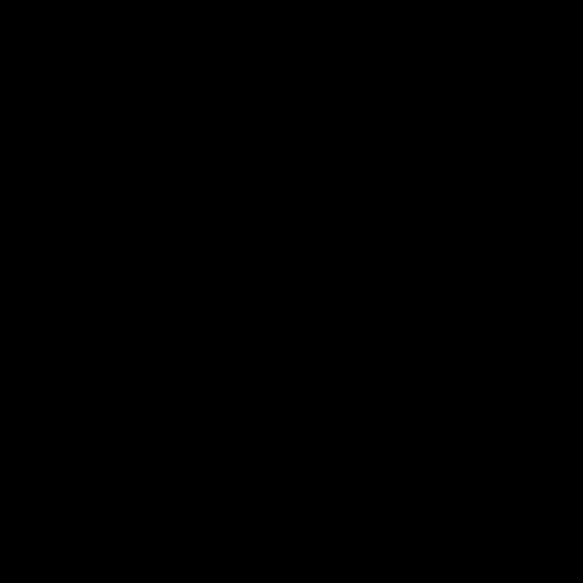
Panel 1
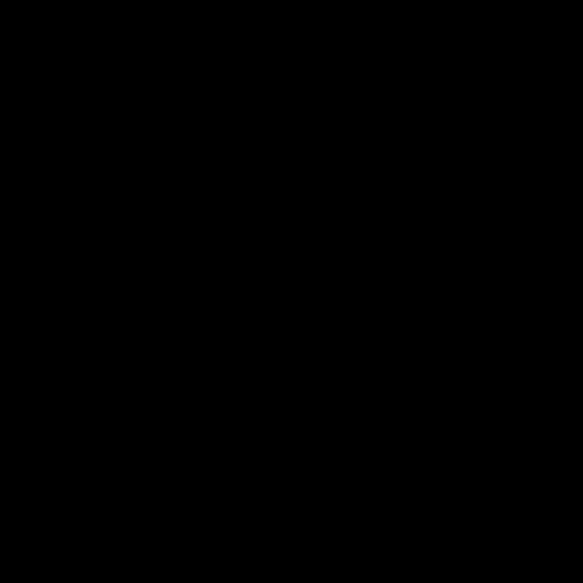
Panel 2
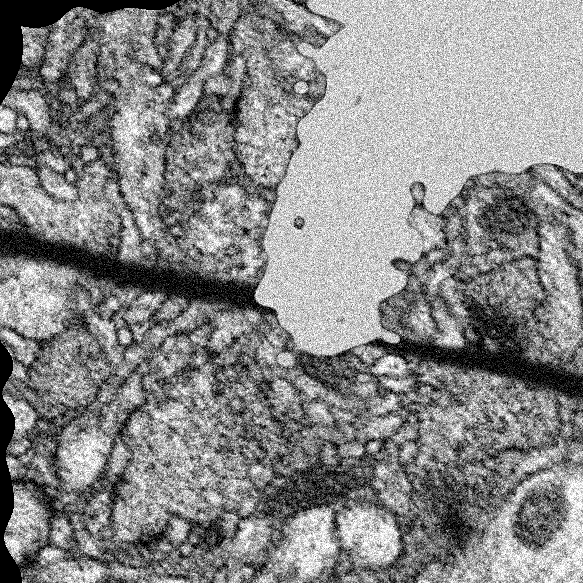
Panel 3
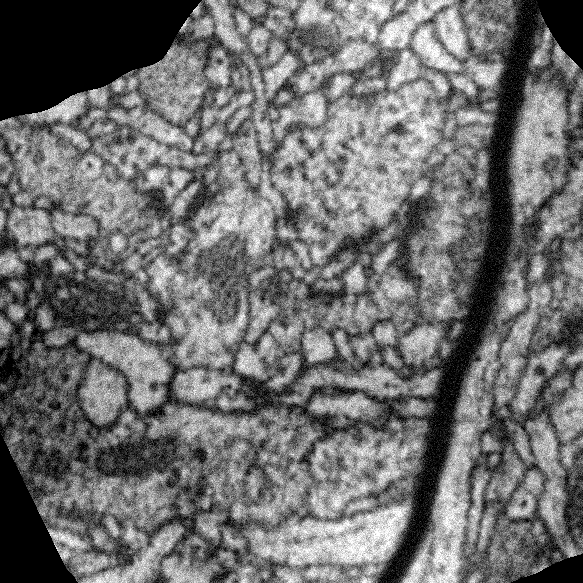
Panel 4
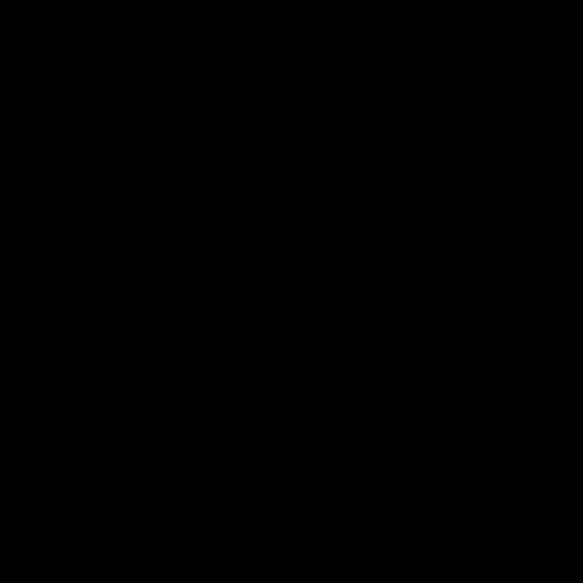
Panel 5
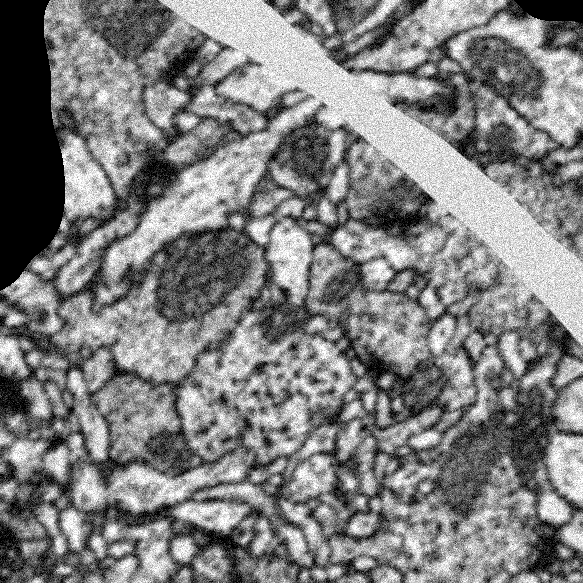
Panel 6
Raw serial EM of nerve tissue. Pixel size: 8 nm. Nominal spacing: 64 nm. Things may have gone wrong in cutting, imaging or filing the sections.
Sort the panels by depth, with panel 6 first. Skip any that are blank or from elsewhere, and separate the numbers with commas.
6, 3, 4

